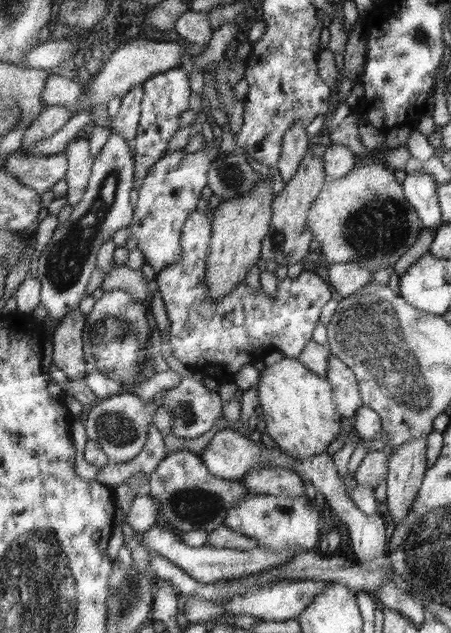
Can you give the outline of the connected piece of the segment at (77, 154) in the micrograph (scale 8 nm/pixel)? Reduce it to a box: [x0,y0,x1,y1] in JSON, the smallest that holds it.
[64,133,94,207]

